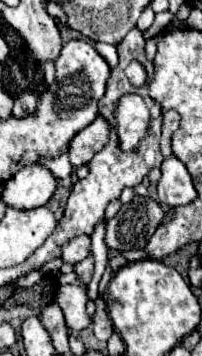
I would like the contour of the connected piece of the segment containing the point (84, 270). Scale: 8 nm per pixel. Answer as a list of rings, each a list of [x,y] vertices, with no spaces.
[[[90,253],[84,261],[76,263],[76,265],[74,265],[74,271],[76,271],[76,275],[78,275],[84,283],[90,283],[92,273],[94,273],[94,257],[92,257],[92,253]]]

